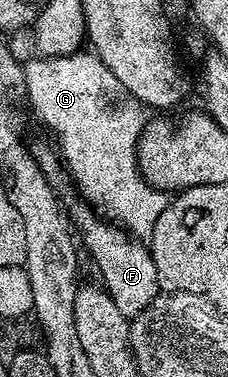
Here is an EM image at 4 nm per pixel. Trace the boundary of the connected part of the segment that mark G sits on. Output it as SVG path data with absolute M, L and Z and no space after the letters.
M80 49L71 55L34 58L23 67L24 90L29 91L29 103L38 121L57 135L56 150L64 170L67 175L69 171L82 195L78 196L90 208L106 211L110 220L118 219L113 221L138 240L148 240L159 213L163 213L171 199L166 192L156 191L137 167L137 142L145 130L146 108L137 101L113 107L119 86L96 53Z

